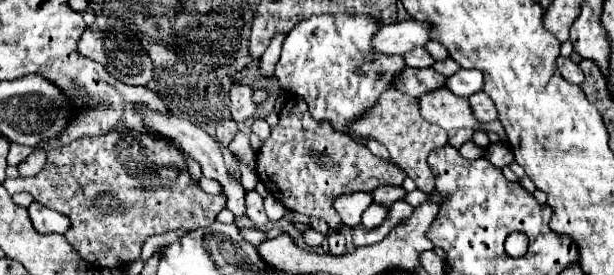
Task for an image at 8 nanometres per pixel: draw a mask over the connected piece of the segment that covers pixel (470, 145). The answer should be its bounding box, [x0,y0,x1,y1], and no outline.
[459,140,483,160]

